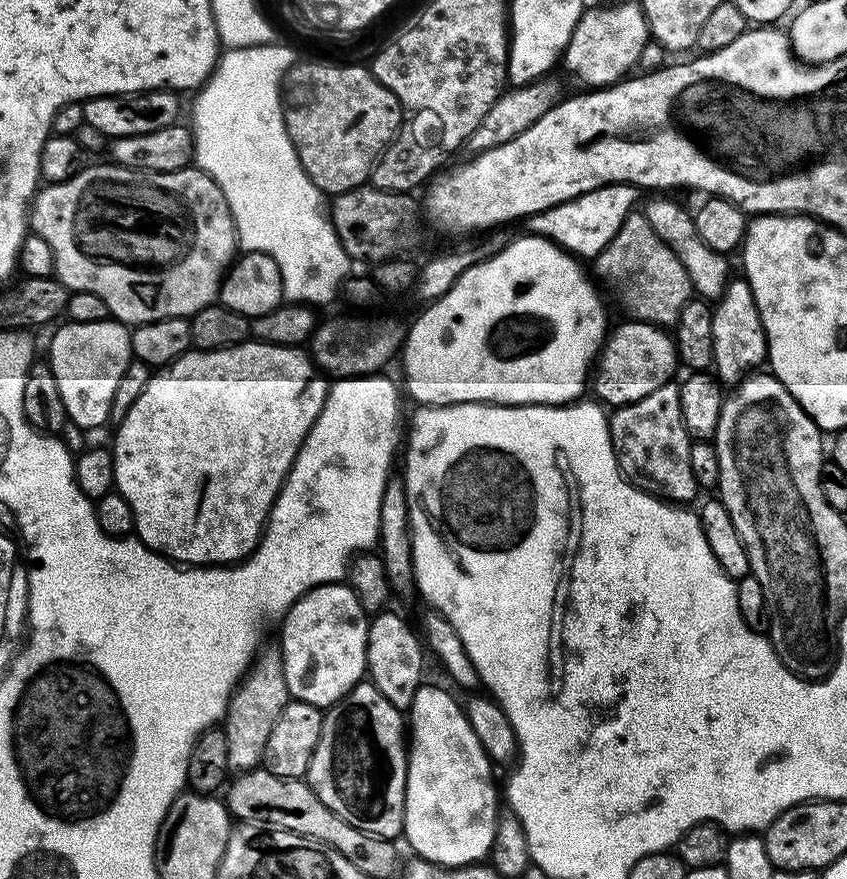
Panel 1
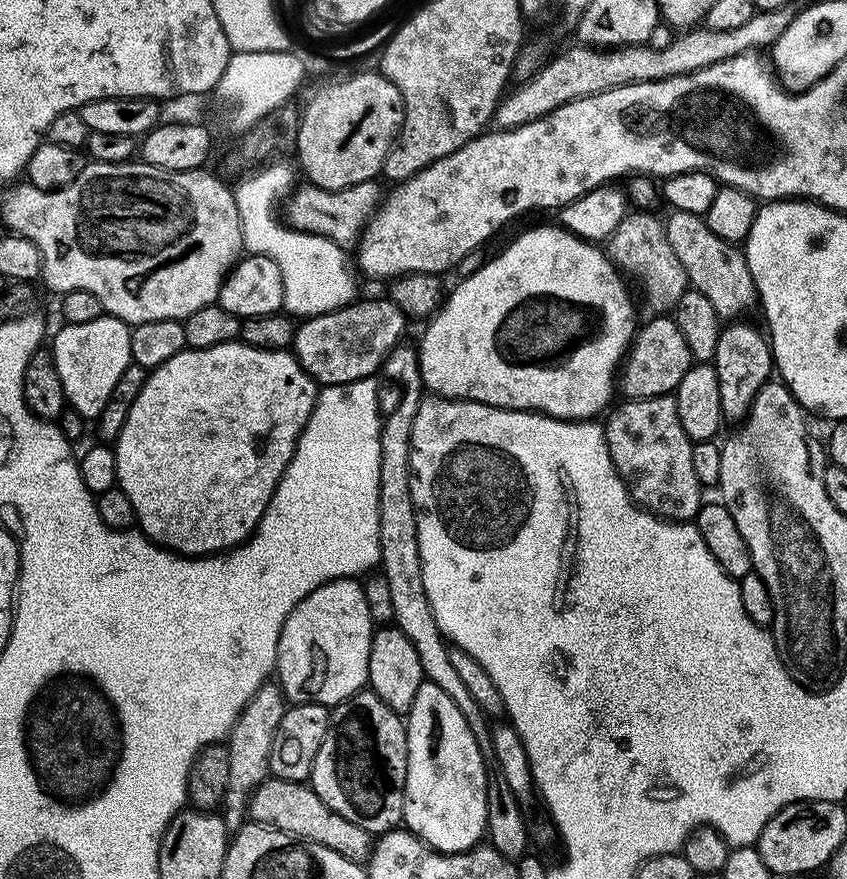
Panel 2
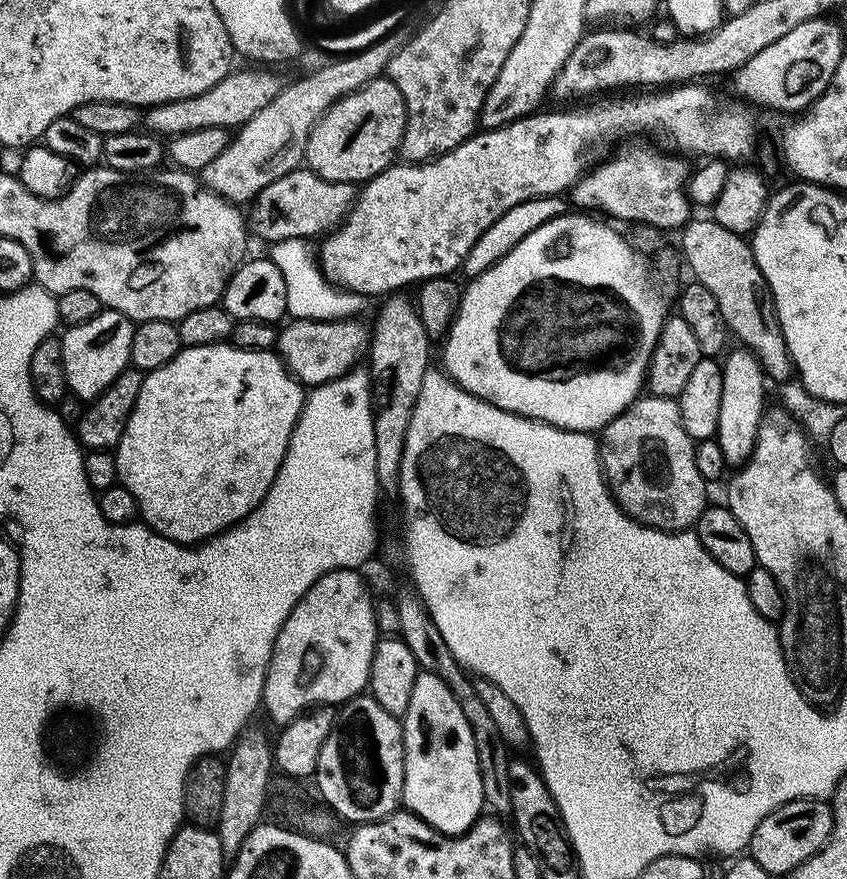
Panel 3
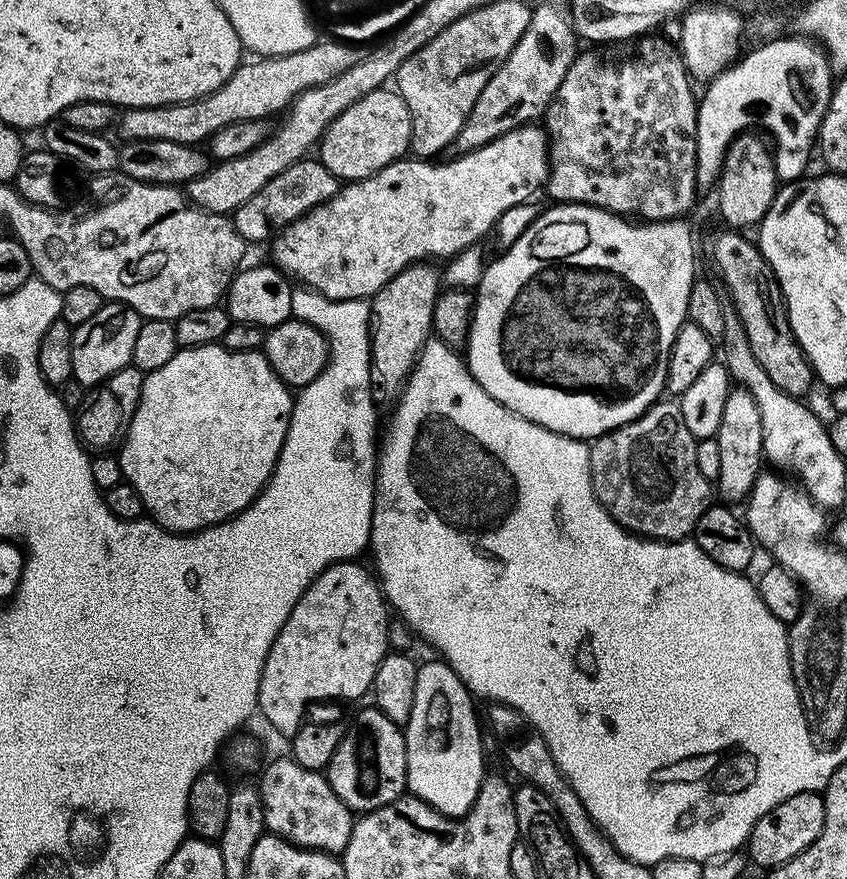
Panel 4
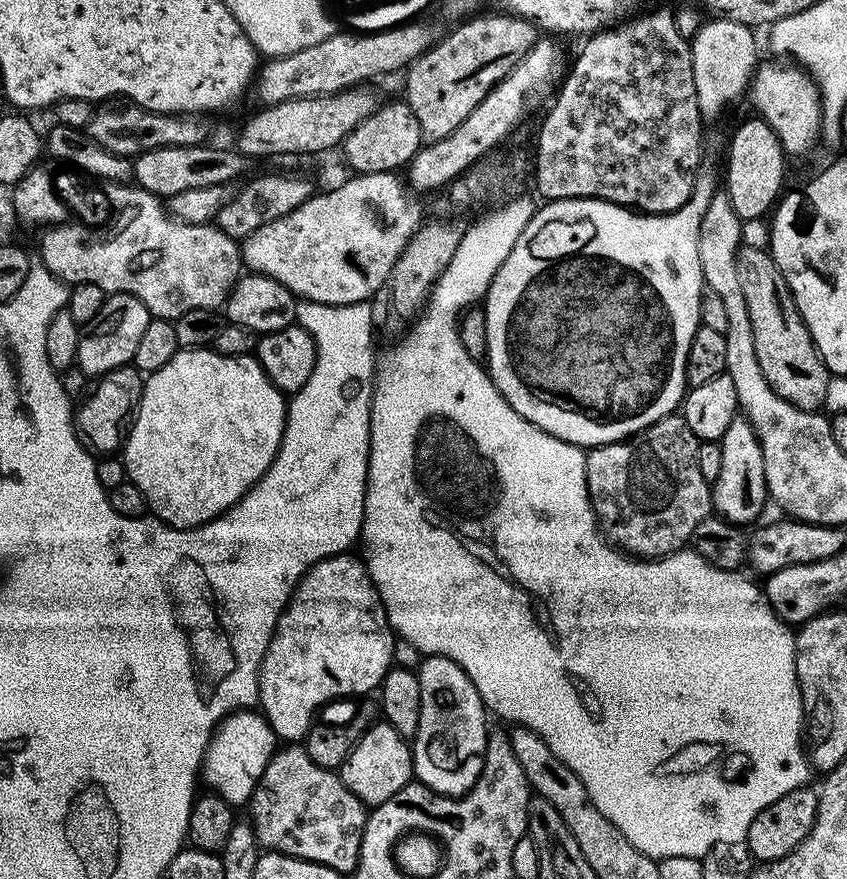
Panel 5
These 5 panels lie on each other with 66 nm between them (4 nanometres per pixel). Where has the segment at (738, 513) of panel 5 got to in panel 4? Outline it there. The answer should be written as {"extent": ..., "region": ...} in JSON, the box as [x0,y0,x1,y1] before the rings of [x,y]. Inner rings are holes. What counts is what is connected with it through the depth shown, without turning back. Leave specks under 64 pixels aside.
{"extent":[714,387,765,501],"region":[[[737,387],[726,398],[722,426],[714,439],[718,442],[718,462],[722,466],[718,481],[719,495],[721,492],[725,496],[725,498],[723,497],[725,501],[747,501],[754,482],[760,476],[762,465],[765,463],[762,414],[758,414],[758,402],[754,402],[754,398],[748,393],[747,388]]]}

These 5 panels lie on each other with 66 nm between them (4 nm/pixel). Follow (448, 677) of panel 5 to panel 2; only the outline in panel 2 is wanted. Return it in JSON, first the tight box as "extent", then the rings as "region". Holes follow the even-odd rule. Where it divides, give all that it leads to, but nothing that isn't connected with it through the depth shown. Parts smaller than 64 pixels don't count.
{"extent":[402,682,488,852],"region":[[[426,682],[418,686],[418,694],[414,694],[414,706],[408,711],[406,729],[407,759],[402,768],[406,778],[403,827],[437,852],[468,852],[486,836],[488,771],[484,768],[478,742],[474,742],[474,734],[470,734],[470,726],[466,726],[466,718],[462,718],[462,710],[454,706],[450,694]]]}

